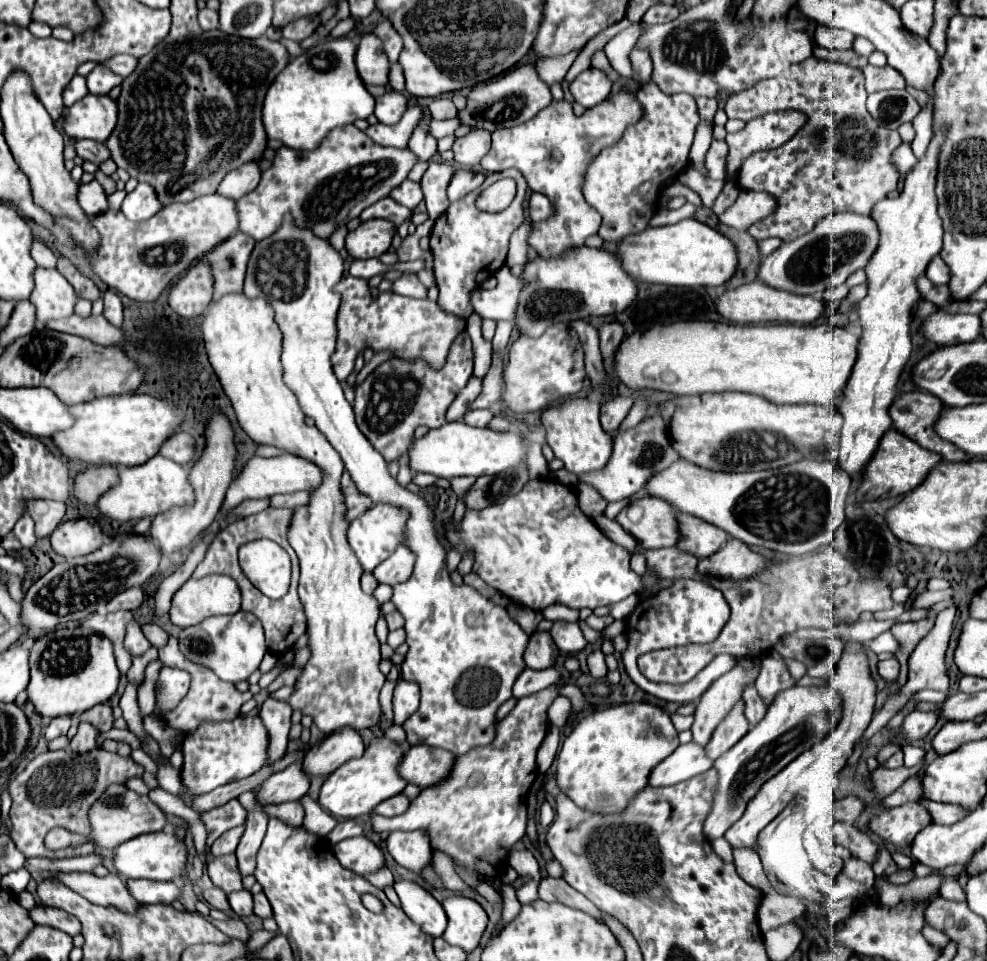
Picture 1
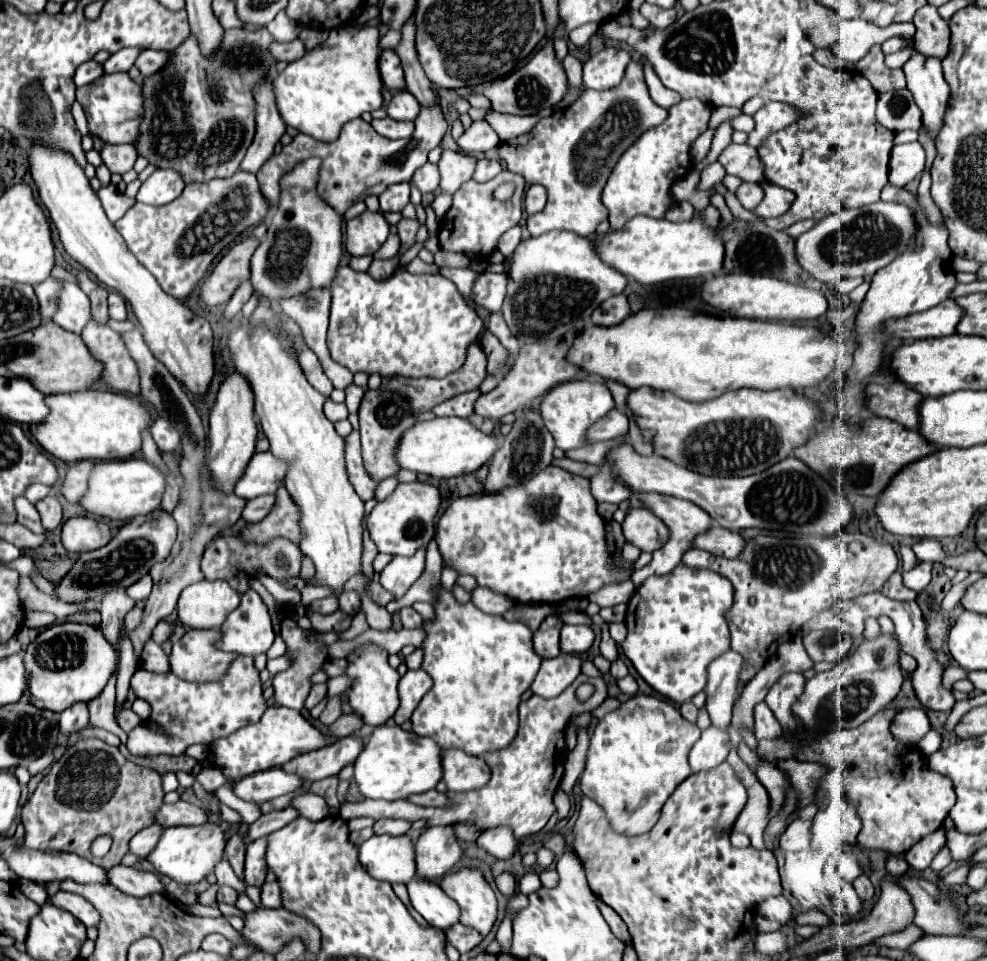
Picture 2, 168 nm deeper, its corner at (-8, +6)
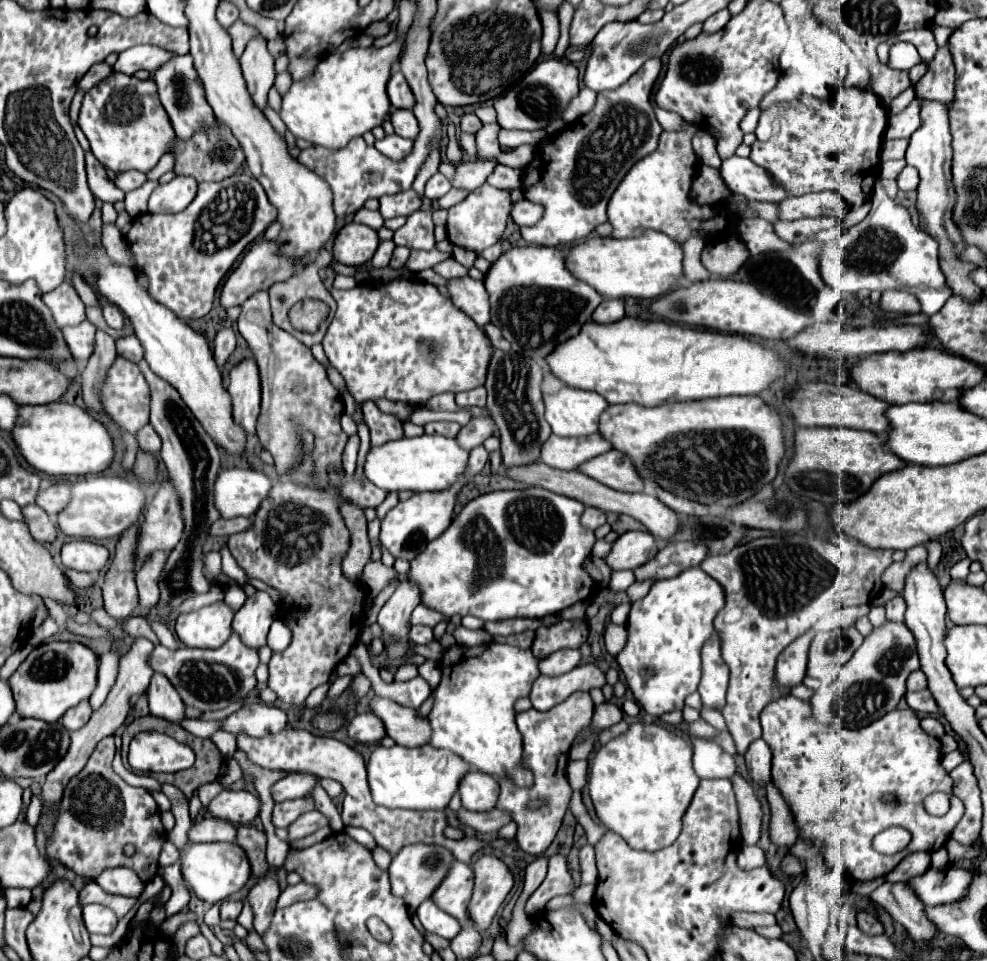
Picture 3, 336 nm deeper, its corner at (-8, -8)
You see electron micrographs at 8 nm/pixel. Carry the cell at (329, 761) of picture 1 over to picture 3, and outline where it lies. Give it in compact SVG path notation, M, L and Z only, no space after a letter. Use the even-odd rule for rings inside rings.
M294 772L294 774L284 776L272 786L272 798L274 802L304 798L312 794L316 784L318 784L318 776L308 774L308 772Z

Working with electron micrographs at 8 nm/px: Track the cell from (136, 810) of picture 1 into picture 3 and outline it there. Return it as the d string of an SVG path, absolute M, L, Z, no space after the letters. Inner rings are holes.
M212 816L194 822L192 828L188 830L190 842L234 842L234 838L236 838L236 826Z

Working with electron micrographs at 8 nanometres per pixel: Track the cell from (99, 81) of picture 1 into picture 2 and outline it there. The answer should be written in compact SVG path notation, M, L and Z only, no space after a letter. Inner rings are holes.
M140 46L118 50L116 54L112 54L112 56L104 62L104 72L108 72L108 74L112 74L112 72L128 72L130 66L136 62L140 50L142 50Z

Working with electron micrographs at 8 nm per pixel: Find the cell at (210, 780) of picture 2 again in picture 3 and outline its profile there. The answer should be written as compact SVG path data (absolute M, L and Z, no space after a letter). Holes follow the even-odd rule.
M222 790L212 802L208 810L216 818L224 818L234 824L250 824L260 814L262 800L258 794L248 790Z

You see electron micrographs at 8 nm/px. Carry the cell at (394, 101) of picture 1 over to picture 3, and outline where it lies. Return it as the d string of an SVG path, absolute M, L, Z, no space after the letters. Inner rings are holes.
M392 110L390 120L392 120L392 126L394 126L394 132L400 134L402 138L414 140L418 136L420 128L418 128L418 120L412 114L412 110Z

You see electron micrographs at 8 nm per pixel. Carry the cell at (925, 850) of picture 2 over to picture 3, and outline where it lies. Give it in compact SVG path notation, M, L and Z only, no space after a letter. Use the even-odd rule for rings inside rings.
M916 852L912 856L906 856L888 876L888 882L906 882L916 876L922 876L930 868L930 852Z

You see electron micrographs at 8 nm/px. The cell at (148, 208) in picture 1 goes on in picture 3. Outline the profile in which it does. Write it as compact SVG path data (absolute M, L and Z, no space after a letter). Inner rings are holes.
M176 176L168 184L158 184L148 200L150 214L182 212L196 196L198 184L188 176Z

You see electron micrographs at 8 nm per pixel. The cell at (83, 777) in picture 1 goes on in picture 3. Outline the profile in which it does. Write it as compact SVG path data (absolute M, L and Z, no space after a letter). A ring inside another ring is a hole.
M112 736L100 740L100 744L94 748L88 764L84 766L84 770L80 774L76 774L68 782L68 786L64 788L64 798L58 804L54 830L52 830L50 838L46 840L46 856L58 860L62 866L74 870L78 876L84 876L84 878L90 878L90 880L94 880L106 868L124 866L124 868L134 870L142 878L142 882L148 882L156 874L156 868L158 868L156 856L160 854L160 848L166 840L166 830L164 830L164 826L158 818L160 812L158 812L158 804L152 798L152 794L146 788L134 788L134 786L126 784L112 770L114 750L116 748L114 748L114 738ZM126 844L132 844L136 848L136 852L132 856L124 854Z

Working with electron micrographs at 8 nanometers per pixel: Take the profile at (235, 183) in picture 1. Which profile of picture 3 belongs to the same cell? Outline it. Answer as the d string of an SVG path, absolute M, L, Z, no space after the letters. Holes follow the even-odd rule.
M256 38L246 46L240 58L240 66L254 104L264 112L268 106L268 90L272 88L276 76L274 58L266 50L264 38Z

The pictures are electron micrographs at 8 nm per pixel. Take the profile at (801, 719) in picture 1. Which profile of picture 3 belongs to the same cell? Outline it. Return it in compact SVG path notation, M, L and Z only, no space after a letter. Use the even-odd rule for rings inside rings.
M886 622L864 638L864 644L840 668L840 674L832 684L820 686L814 692L810 700L814 718L820 724L840 724L852 730L864 728L898 706L902 694L906 692L908 674L918 668L920 664L912 632L908 632L906 624Z

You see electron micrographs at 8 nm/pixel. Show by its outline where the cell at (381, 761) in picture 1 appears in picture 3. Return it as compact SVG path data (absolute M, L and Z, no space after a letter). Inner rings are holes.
M378 746L366 764L368 768L368 784L372 792L372 800L386 808L408 808L408 810L446 810L452 794L458 790L460 776L470 770L468 764L460 760L450 750L438 750L432 746Z

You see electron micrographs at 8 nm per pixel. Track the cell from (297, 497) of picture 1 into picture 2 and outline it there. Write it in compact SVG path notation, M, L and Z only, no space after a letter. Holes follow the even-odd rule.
M274 494L252 498L246 502L242 518L246 522L260 522L264 518L264 514L268 514L272 510L272 506L274 506Z

